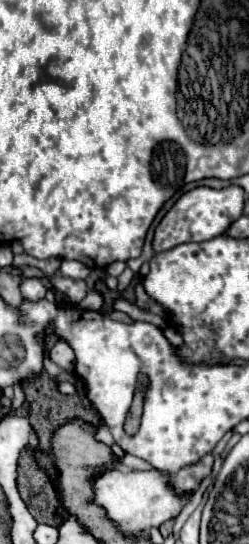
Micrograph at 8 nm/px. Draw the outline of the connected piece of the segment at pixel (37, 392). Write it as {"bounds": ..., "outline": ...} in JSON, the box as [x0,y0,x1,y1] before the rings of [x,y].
{"bounds":[21,372,101,452],"outline":[[[39,372],[37,376],[21,382],[21,388],[23,388],[25,400],[29,404],[29,422],[31,422],[33,430],[37,432],[37,436],[39,436],[39,450],[43,450],[43,452],[49,452],[49,438],[53,436],[53,430],[57,426],[61,426],[65,420],[81,418],[81,420],[85,420],[93,426],[101,426],[101,418],[95,412],[95,408],[87,408],[79,396],[73,396],[73,406],[69,406],[69,396],[59,394],[57,384],[53,382],[53,378],[49,378],[47,372]]]}

